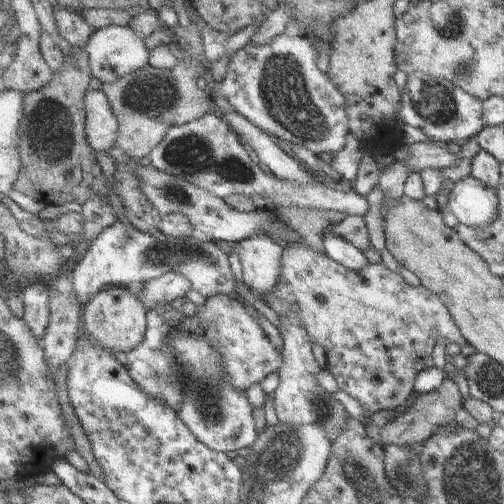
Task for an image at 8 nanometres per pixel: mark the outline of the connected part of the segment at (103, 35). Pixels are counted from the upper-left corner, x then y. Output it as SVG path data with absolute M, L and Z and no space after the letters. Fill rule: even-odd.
M113 25L96 29L90 36L87 52L89 52L91 72L101 83L117 82L120 78L137 70L143 70L150 64L150 51L145 47L142 35L137 34L131 26Z

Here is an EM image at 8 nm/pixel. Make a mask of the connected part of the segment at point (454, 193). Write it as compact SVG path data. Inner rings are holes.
M465 177L451 187L448 209L469 227L491 226L499 216L500 200L491 186L475 177Z

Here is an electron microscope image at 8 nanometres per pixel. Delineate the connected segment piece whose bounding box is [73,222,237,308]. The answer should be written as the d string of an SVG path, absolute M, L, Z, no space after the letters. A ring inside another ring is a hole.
M115 222L96 236L73 269L75 298L83 308L95 294L105 288L122 286L132 289L141 284L148 285L152 280L173 272L187 278L191 288L206 299L219 295L234 298L237 282L229 266L229 254L220 250L216 241L198 233L185 238L173 238L162 231L149 234L141 232L131 223Z

